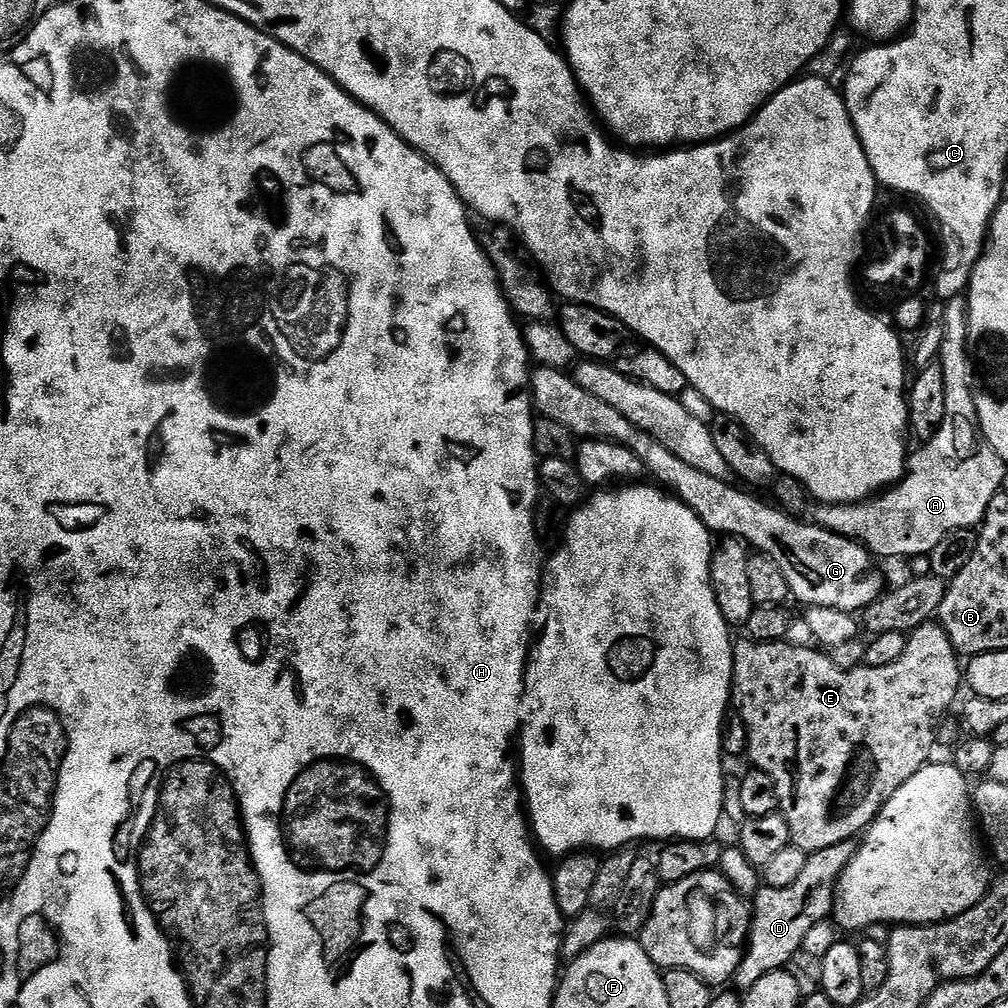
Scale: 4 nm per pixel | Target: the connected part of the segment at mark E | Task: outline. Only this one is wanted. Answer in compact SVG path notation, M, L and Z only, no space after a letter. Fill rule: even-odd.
M929 622L915 628L908 636L908 648L902 654L902 658L898 658L898 662L890 662L890 666L873 668L861 666L854 670L842 670L834 666L834 662L819 647L803 648L800 644L792 643L779 640L758 642L747 638L737 639L732 649L730 704L735 715L740 716L746 726L748 735L746 756L747 759L752 759L751 767L764 774L776 788L778 812L788 824L791 847L798 848L805 854L811 854L818 850L826 850L828 846L838 846L847 840L856 840L884 809L884 804L890 802L894 794L898 794L901 786L910 782L910 778L914 778L914 774L918 774L918 770L922 770L925 764L933 759L932 747L937 747L937 732L945 723L944 715L947 714L948 707L955 702L956 695L960 692L960 684L962 688L962 664L939 622Z

